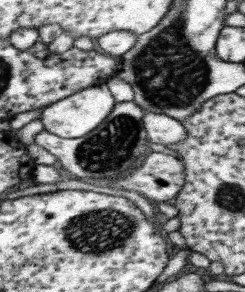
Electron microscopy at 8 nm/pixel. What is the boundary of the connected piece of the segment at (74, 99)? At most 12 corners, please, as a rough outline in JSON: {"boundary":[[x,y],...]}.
{"boundary":[[105,82],[45,107],[44,130],[89,135],[117,100]]}

